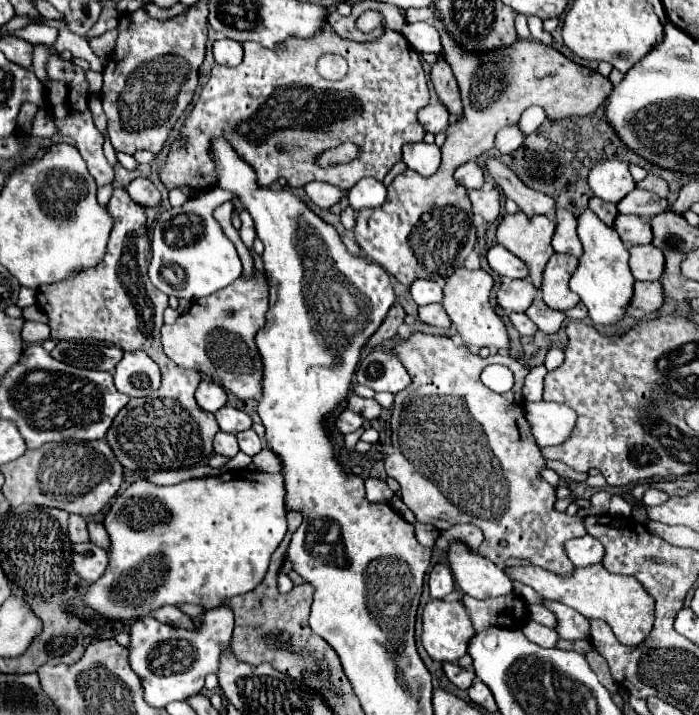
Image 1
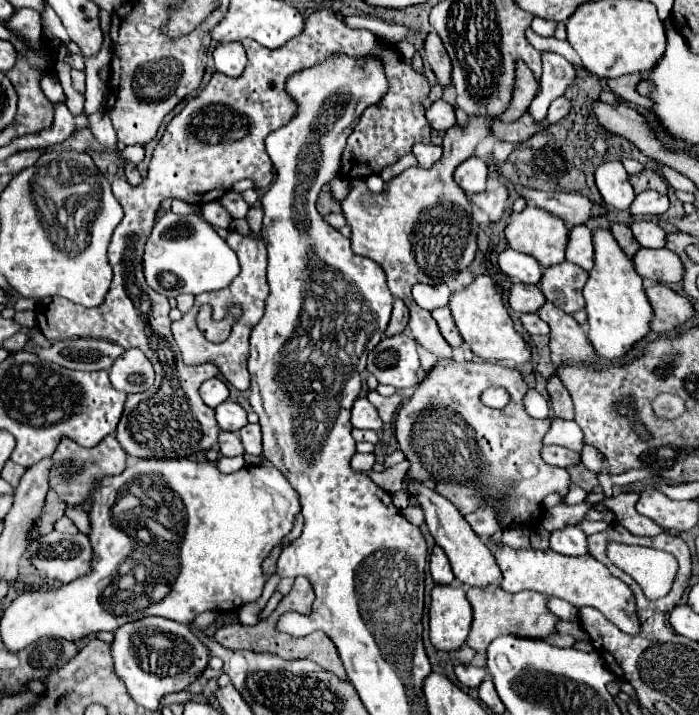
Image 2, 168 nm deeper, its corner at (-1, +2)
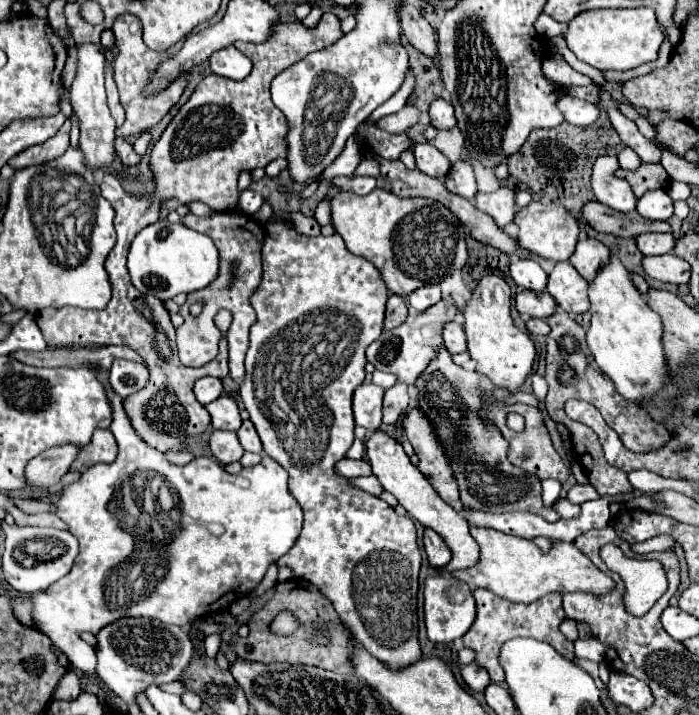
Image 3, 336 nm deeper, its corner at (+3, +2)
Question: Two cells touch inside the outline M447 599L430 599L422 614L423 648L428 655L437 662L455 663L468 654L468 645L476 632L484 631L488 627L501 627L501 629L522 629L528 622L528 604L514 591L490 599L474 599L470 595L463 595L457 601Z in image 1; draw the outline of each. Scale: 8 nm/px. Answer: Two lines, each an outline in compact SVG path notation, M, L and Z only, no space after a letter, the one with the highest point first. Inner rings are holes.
M516 591L497 598L479 600L463 595L460 599L468 611L475 632L488 627L522 629L523 624L528 622L528 604Z
M453 598L447 599L430 599L422 614L422 634L421 639L423 642L423 648L427 651L428 655L435 659L437 662L450 662L455 663L463 657L463 655L468 654L468 645L472 639L472 636L476 635L475 628L472 625L470 617L468 616L468 611L465 610L462 600L457 598L457 601L449 601Z

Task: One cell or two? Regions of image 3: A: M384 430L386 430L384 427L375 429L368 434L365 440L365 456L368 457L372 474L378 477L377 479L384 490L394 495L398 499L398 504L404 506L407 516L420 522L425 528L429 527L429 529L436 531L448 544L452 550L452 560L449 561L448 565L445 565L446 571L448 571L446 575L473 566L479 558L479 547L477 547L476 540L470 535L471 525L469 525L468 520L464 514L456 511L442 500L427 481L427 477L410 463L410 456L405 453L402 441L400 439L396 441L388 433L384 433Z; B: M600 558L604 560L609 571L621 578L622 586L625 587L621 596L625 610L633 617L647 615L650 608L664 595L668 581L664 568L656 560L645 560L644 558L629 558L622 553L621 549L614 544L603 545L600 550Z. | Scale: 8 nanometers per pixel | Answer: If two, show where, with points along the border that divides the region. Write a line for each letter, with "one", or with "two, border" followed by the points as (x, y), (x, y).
A: one
B: one

